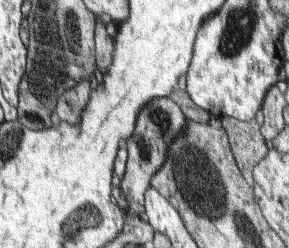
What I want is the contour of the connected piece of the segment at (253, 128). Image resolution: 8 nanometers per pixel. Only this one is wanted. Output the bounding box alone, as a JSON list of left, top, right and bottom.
[221,110,270,185]

